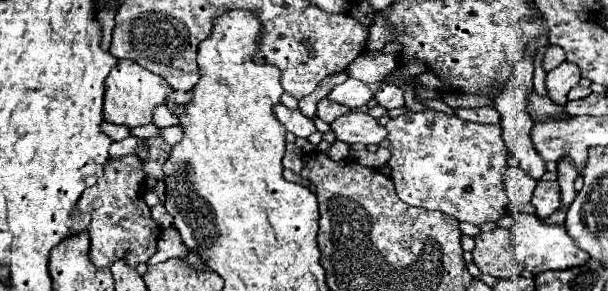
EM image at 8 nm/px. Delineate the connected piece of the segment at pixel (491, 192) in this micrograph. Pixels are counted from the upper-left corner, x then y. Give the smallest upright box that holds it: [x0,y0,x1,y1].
[385,111,507,225]

